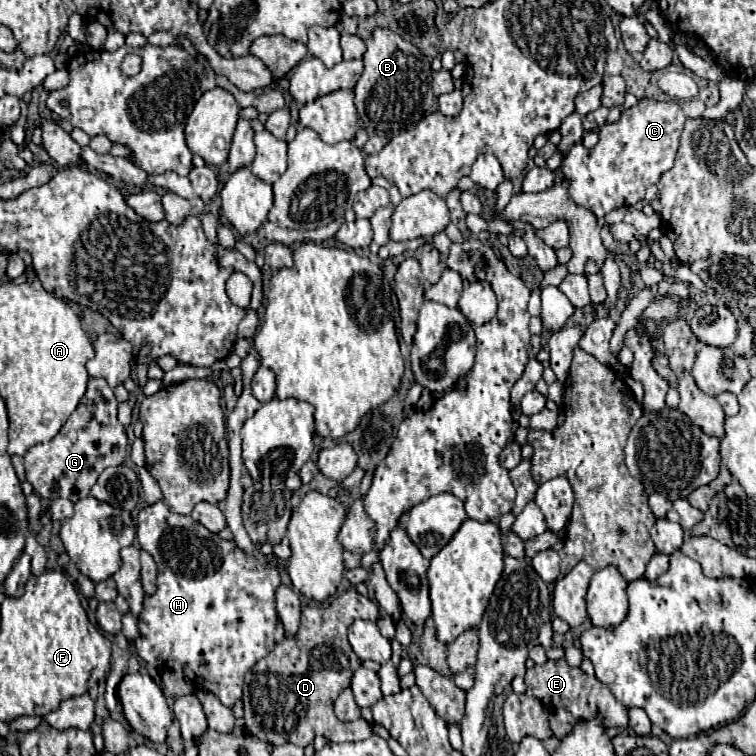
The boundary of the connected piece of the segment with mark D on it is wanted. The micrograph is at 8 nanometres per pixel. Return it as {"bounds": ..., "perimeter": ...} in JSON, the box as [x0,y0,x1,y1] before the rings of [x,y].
{"bounds":[243,591,379,747],"perimeter":[[[345,591],[339,597],[327,599],[323,605],[307,605],[301,611],[301,625],[297,635],[285,637],[277,647],[261,661],[257,661],[245,675],[245,687],[243,687],[243,707],[245,707],[245,725],[249,731],[271,745],[283,745],[283,743],[295,743],[299,747],[307,747],[313,743],[316,736],[324,736],[331,742],[356,742],[371,737],[371,725],[367,725],[363,719],[343,723],[333,715],[333,701],[335,697],[349,687],[353,671],[361,665],[359,657],[353,653],[349,641],[347,641],[347,627],[355,619],[369,619],[375,621],[379,617],[377,603],[373,603],[369,597],[359,595],[357,591]]]}

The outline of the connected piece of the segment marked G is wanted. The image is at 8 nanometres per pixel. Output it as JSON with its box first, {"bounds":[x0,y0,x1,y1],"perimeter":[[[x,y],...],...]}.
{"bounds":[25,379,127,503],"perimeter":[[[89,379],[87,393],[77,405],[77,409],[71,413],[67,423],[61,427],[61,431],[47,443],[33,445],[25,453],[25,471],[27,471],[27,481],[33,485],[33,491],[45,499],[55,499],[55,497],[67,497],[73,503],[79,499],[85,499],[101,475],[101,471],[109,465],[121,465],[127,457],[127,433],[125,427],[117,421],[117,399],[111,391],[111,387],[105,383],[105,379]]]}

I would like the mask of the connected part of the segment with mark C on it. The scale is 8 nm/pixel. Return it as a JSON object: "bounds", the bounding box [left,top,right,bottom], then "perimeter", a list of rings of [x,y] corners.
{"bounds":[561,99,685,217],"perimeter":[[[639,99],[639,103],[631,109],[625,109],[621,119],[617,123],[605,123],[599,129],[599,143],[591,149],[583,145],[573,145],[569,153],[565,155],[561,163],[561,171],[565,179],[571,181],[569,195],[577,205],[583,205],[591,209],[597,217],[603,217],[605,213],[617,209],[617,207],[627,207],[643,201],[645,189],[653,183],[659,183],[661,175],[667,173],[673,167],[677,147],[679,147],[679,135],[683,131],[685,115],[681,107],[673,101],[655,101],[655,99]]]}

